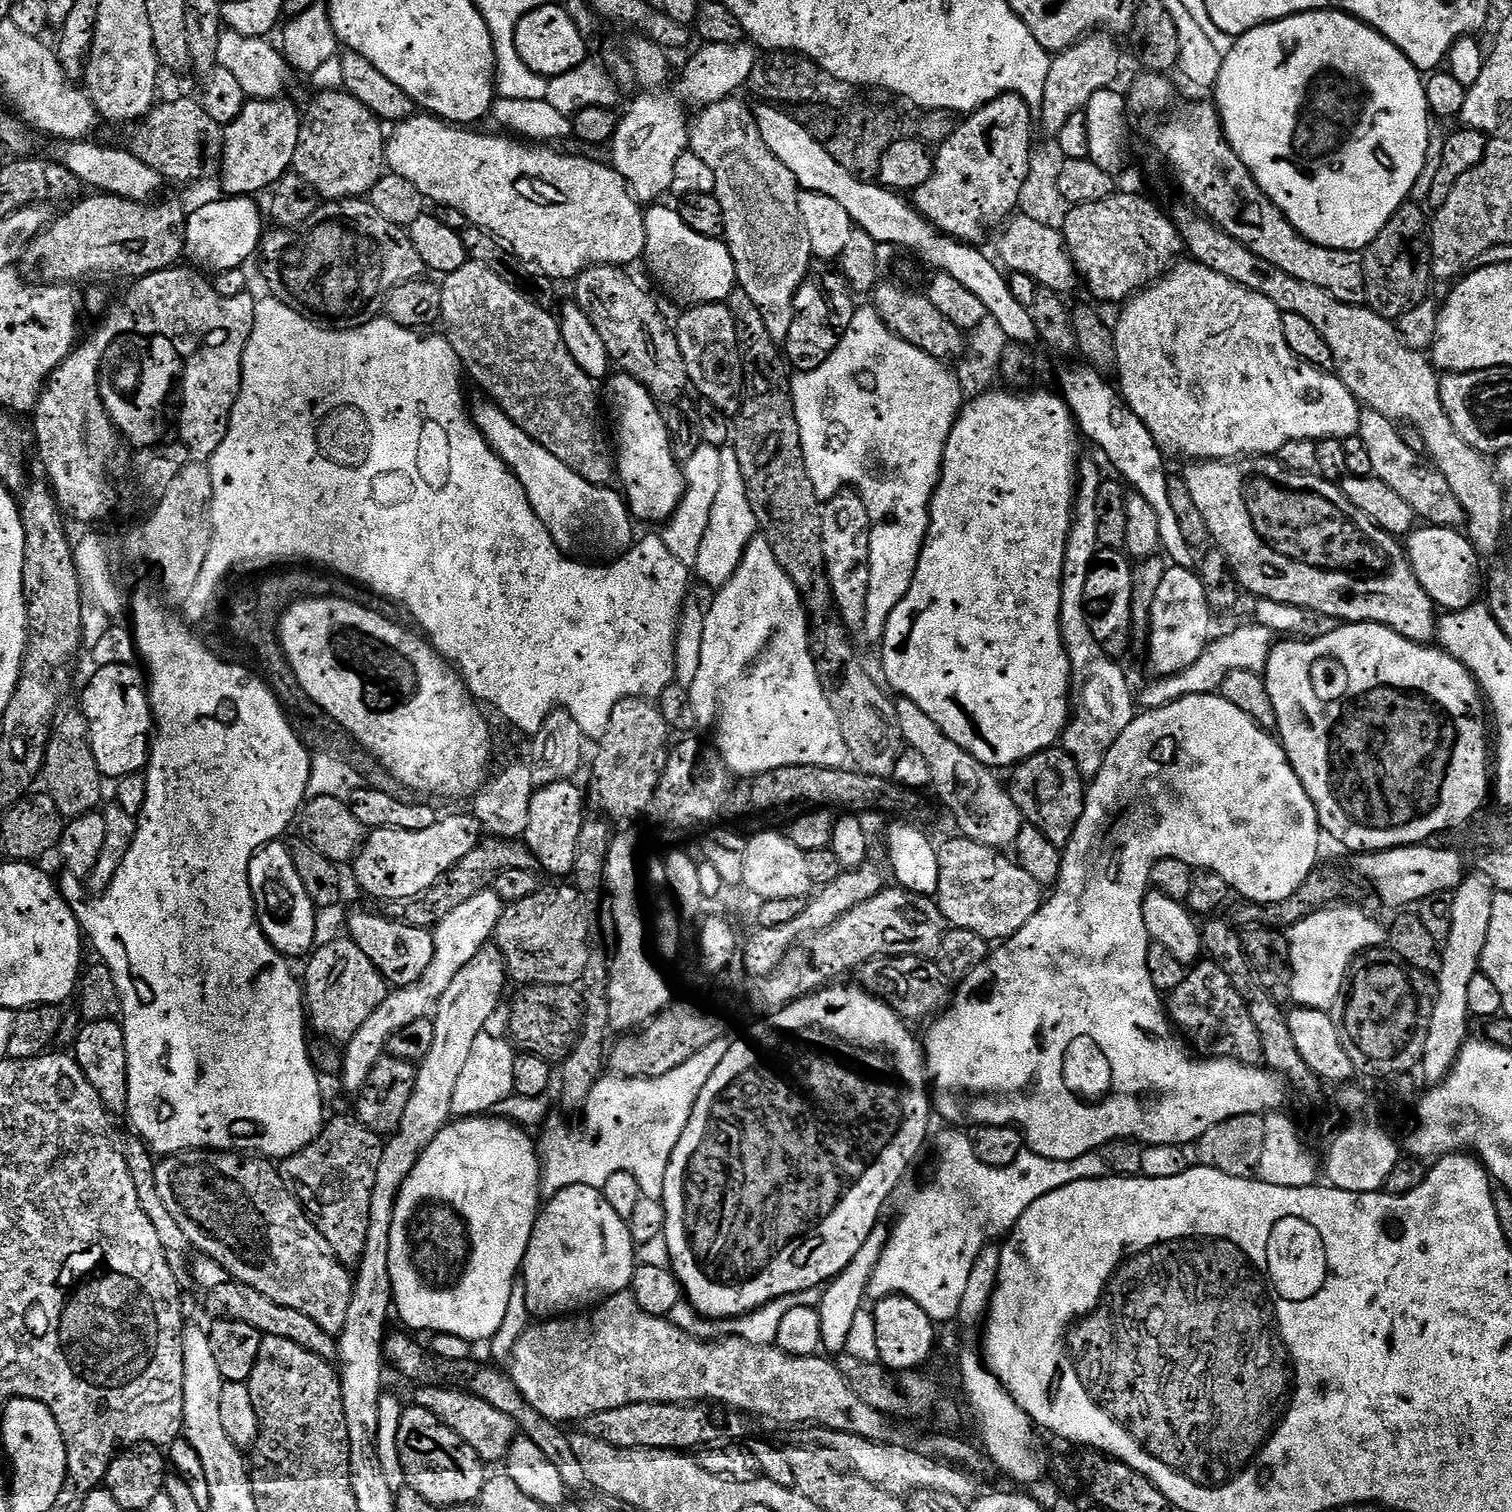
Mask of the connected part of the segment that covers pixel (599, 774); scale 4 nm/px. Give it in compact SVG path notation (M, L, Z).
M638 696L620 700L614 706L610 726L598 741L600 748L592 760L592 781L586 784L586 800L609 821L632 820L648 811L654 790L668 761L670 729L659 707L651 699Z

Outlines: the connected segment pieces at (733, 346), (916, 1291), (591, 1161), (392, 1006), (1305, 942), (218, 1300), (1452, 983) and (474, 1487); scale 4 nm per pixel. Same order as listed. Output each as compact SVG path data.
M727 303L698 304L684 311L688 312L681 314L680 321L675 321L674 331L678 350L682 350L682 358L686 362L689 385L697 388L701 397L718 406L722 414L735 417L744 397L744 367L740 361L734 318Z
M948 1131L952 1132L944 1132L936 1140L936 1152L940 1155L940 1161L936 1164L936 1173L933 1174L932 1181L921 1192L916 1192L909 1198L908 1205L901 1210L900 1217L896 1220L896 1225L891 1225L888 1241L882 1250L882 1258L878 1258L878 1264L870 1274L867 1295L867 1299L872 1302L885 1300L887 1296L910 1298L918 1302L918 1306L922 1306L929 1318L940 1326L959 1317L962 1293L966 1291L970 1270L974 1268L978 1254L982 1254L987 1244L1007 1237L1018 1218L1022 1218L1022 1214L1026 1214L1026 1210L1030 1210L1030 1206L1034 1206L1038 1198L1054 1190L1062 1190L1062 1186L1070 1186L1070 1182L1102 1180L1110 1172L1103 1155L1096 1152L1073 1160L1051 1160L1042 1158L1034 1151L1025 1150L1018 1154L1018 1158L1014 1158L1010 1166L986 1166L978 1162L974 1154L972 1137L967 1131Z
M727 1035L720 1036L714 1042L710 1042L709 1046L704 1046L698 1054L694 1054L692 1059L654 1079L626 1079L615 1074L601 1075L584 1102L584 1118L578 1136L568 1139L564 1144L560 1140L548 1140L544 1146L541 1145L541 1197L546 1200L552 1199L563 1189L578 1184L602 1190L611 1175L628 1173L638 1180L641 1196L655 1201L663 1199L666 1167L669 1166L674 1148L690 1120L699 1094L717 1070L719 1063L726 1058L731 1045L732 1040Z
M491 890L474 894L462 906L457 906L442 922L438 922L432 937L434 938L434 958L430 958L430 966L426 966L426 974L412 985L411 988L397 988L389 991L388 996L366 1018L365 1024L359 1028L358 1034L350 1038L342 1048L342 1063L338 1073L338 1079L344 1083L344 1088L351 1094L363 1093L366 1078L370 1076L370 1070L378 1063L381 1056L385 1055L388 1040L402 1026L410 1026L410 1022L418 1022L425 1019L435 1009L436 1003L446 994L446 986L454 980L454 974L474 958L478 950L484 948L493 939L496 927L500 921L500 915L505 910L504 901L498 898L498 894Z
M1344 902L1339 906L1323 908L1310 918L1302 918L1290 929L1287 929L1288 949L1292 963L1293 1005L1302 1008L1313 1008L1328 1012L1337 1007L1344 991L1344 979L1348 967L1361 952L1383 945L1386 940L1385 925L1380 925L1372 916L1367 916L1362 909Z
M200 1254L195 1258L197 1260L193 1259L190 1264L190 1276L193 1281L196 1279L196 1284L204 1295L204 1304L213 1312L213 1317L246 1322L246 1326L254 1326L254 1330L258 1330L264 1336L290 1338L290 1342L298 1342L302 1350L318 1354L318 1358L329 1362L337 1359L337 1337L322 1330L318 1322L314 1322L314 1318L306 1318L302 1310L290 1310L290 1306L278 1306L278 1302L266 1298L266 1294L258 1294L258 1290L233 1280L232 1275L209 1256Z
M1483 874L1475 875L1465 875L1464 880L1452 893L1454 910L1450 910L1450 934L1442 942L1442 966L1434 976L1436 1001L1434 1014L1430 1014L1430 1030L1426 1034L1426 1050L1422 1061L1424 1076L1432 1086L1446 1079L1450 1069L1456 1065L1462 1046L1470 1038L1470 981L1480 972L1482 950L1486 948L1486 934L1490 932L1490 913L1494 895L1492 881Z
M415 1406L405 1407L396 1435L398 1454L407 1487L418 1490L431 1504L470 1504L479 1501L486 1481L486 1465L466 1446L450 1426L438 1422L434 1414Z

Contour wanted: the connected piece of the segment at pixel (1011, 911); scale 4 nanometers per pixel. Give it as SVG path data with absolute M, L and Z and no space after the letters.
M955 838L948 840L938 848L938 890L934 897L940 905L945 921L953 928L970 930L989 942L1003 942L1009 939L1015 932L1022 930L1030 918L1040 909L1042 903L1042 886L1021 864L1017 864L1011 855L995 848L987 848L973 840Z

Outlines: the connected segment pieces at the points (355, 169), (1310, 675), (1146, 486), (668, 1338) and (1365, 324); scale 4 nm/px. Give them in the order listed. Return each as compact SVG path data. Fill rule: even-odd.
M320 92L308 104L298 130L298 150L294 150L291 171L297 172L319 194L321 201L355 200L369 195L372 187L386 172L386 128L385 125L358 98L349 92Z
M1344 622L1333 627L1326 638L1284 638L1273 643L1268 665L1262 675L1266 690L1270 690L1270 702L1274 702L1278 739L1284 746L1294 774L1298 774L1310 802L1314 802L1321 829L1327 835L1329 832L1342 847L1349 848L1352 854L1384 852L1388 848L1404 848L1408 844L1431 841L1431 836L1466 823L1483 804L1486 788L1488 786L1489 789L1490 786L1490 720L1486 715L1486 700L1467 666L1458 662L1443 648L1416 644L1381 624Z
M1091 366L1072 368L1060 376L1062 399L1072 411L1072 419L1076 421L1077 429L1092 444L1100 447L1100 452L1112 463L1117 477L1131 491L1142 494L1155 512L1158 513L1158 538L1163 555L1177 568L1195 569L1198 564L1197 549L1191 548L1182 534L1182 526L1170 503L1168 493L1167 468L1163 450L1154 442L1154 434L1146 430L1142 418L1130 410L1128 403L1115 387L1107 384L1105 377ZM1064 391L1064 392L1063 392ZM1168 556L1169 557L1168 557ZM1172 559L1172 560L1171 560Z
M626 1291L601 1300L583 1314L529 1323L506 1361L506 1375L538 1414L557 1422L582 1422L590 1414L618 1410L618 1406L638 1402L699 1404L713 1400L716 1404L725 1404L725 1409L749 1418L761 1416L772 1424L829 1428L858 1434L867 1440L887 1441L892 1432L889 1417L866 1406L866 1402L850 1390L850 1382L842 1378L839 1367L823 1358L828 1359L820 1354L792 1356L777 1346L748 1344L735 1338L720 1338L715 1342L696 1340L678 1330L668 1319L646 1314L646 1310L634 1302L631 1291Z
M1187 207L1174 212L1176 229L1180 231L1180 237L1184 240L1187 255L1192 255L1189 257L1195 263L1205 264L1210 270L1238 282L1244 288L1252 292L1261 292L1263 296L1270 298L1270 302L1274 302L1274 306L1278 306L1281 312L1302 314L1302 318L1306 318L1306 322L1310 322L1310 326L1314 326L1314 330L1318 330L1318 334L1326 338L1326 346L1330 346L1330 354L1334 354L1335 375L1339 376L1340 381L1348 387L1350 394L1356 397L1365 409L1382 414L1401 425L1416 428L1418 434L1422 434L1424 452L1430 457L1431 463L1436 465L1437 470L1444 475L1446 482L1450 482L1450 490L1454 490L1458 502L1462 502L1468 539L1481 553L1494 551L1500 544L1500 535L1503 534L1504 523L1506 523L1505 489L1493 465L1476 449L1470 447L1456 433L1450 418L1446 418L1446 410L1440 401L1440 376L1431 359L1425 353L1415 352L1405 346L1393 321L1383 320L1367 306L1338 302L1326 290L1318 290L1318 286L1310 286L1310 282L1298 282L1298 278L1290 278L1290 274L1278 270L1278 266L1270 266L1270 262L1258 258L1258 254L1254 254L1245 244L1223 232L1213 220L1209 220L1195 207Z

